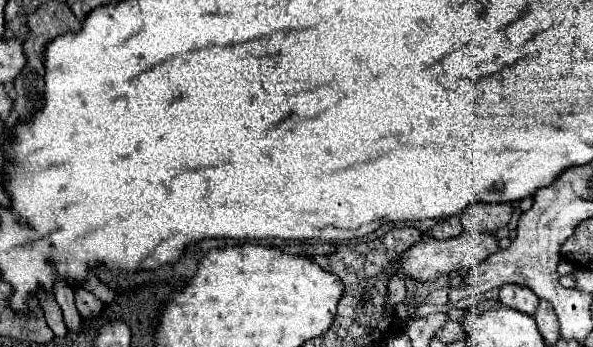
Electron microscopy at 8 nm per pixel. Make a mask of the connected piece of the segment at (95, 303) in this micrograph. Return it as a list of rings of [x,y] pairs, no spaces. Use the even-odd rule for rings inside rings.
[[[80,289],[74,295],[76,295],[76,307],[78,307],[78,311],[82,311],[84,319],[94,319],[94,317],[98,317],[102,313],[104,303],[98,297],[94,297],[92,293]]]

